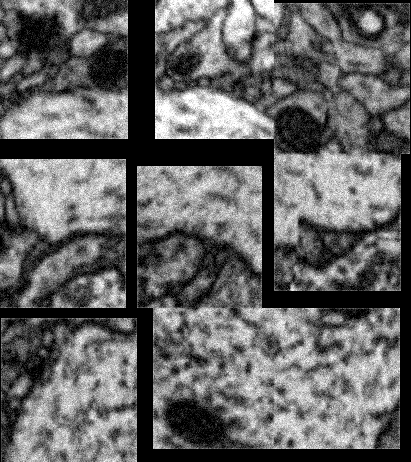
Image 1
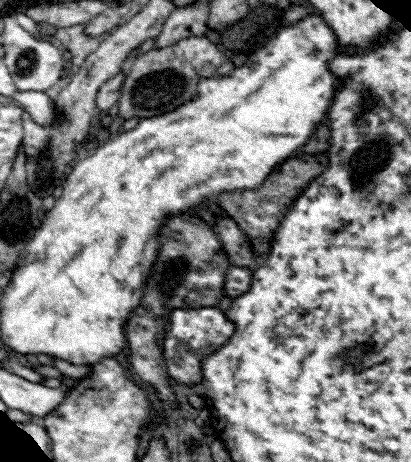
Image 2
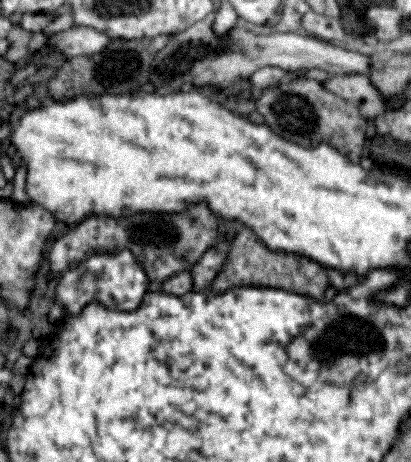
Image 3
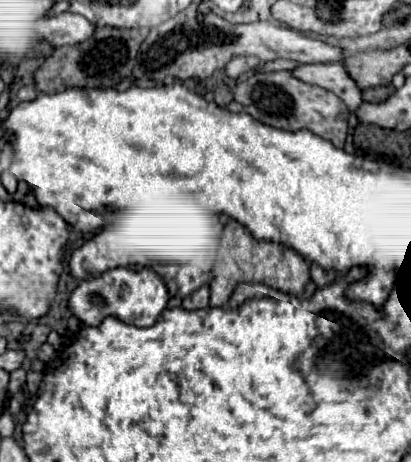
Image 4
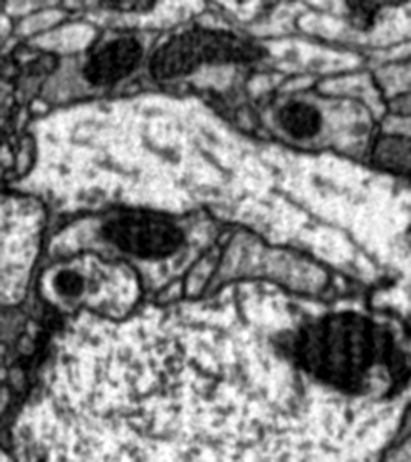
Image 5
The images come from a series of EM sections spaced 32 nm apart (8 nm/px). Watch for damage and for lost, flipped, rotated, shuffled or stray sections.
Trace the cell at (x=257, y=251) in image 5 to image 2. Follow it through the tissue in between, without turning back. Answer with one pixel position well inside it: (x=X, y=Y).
(x=259, y=212)

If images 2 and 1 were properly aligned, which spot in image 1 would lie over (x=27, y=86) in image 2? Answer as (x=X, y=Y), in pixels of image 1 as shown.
(x=251, y=0)

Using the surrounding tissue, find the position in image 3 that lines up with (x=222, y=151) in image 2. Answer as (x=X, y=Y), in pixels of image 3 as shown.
(x=283, y=205)

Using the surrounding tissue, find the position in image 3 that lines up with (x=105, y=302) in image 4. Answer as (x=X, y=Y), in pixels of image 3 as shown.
(x=86, y=291)

